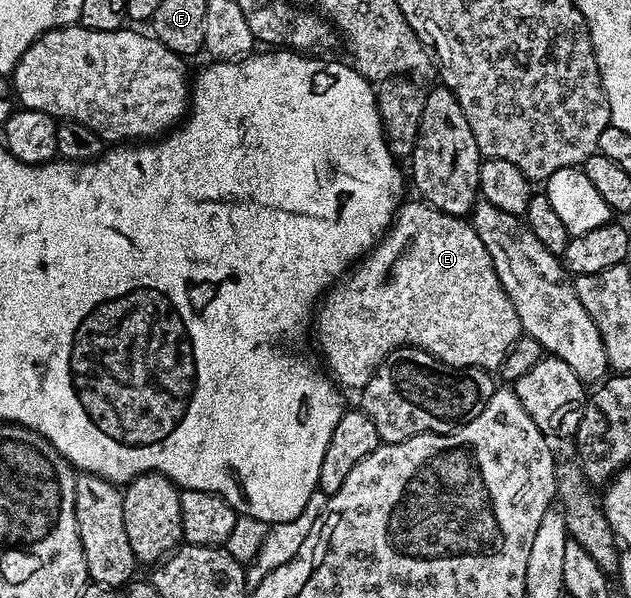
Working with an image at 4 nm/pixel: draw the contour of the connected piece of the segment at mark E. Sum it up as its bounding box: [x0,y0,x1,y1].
[314,200,522,391]

